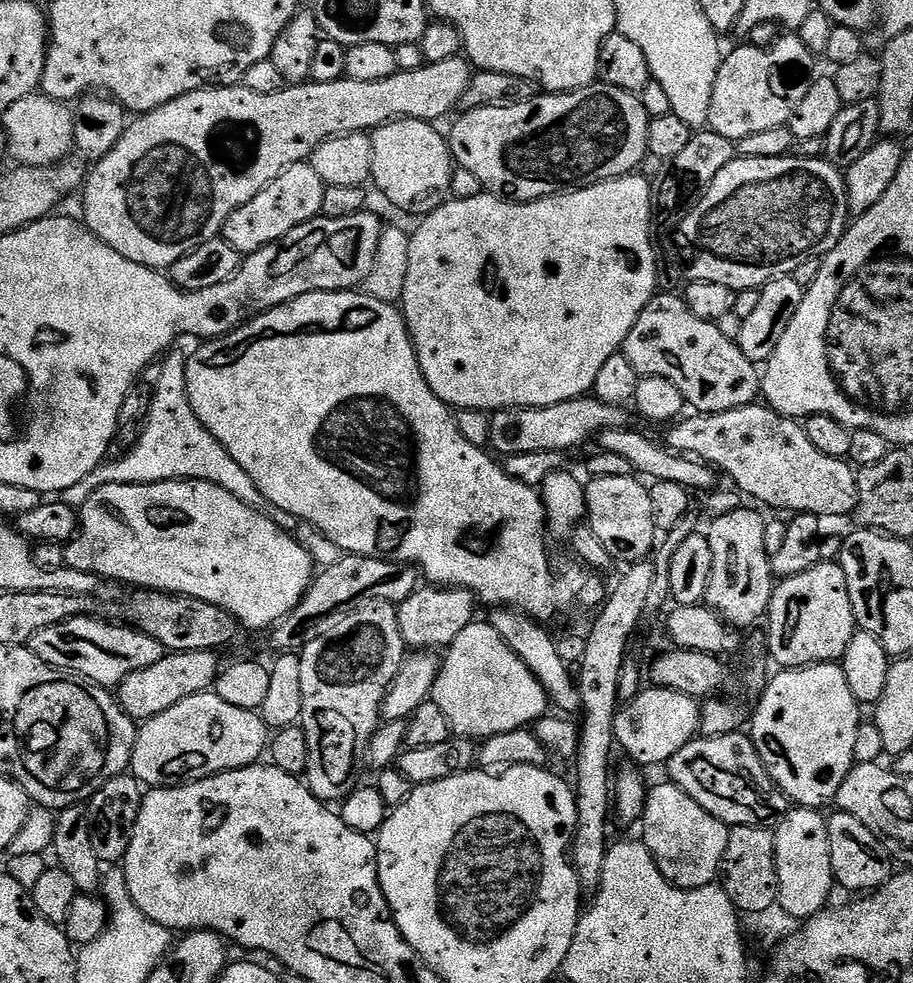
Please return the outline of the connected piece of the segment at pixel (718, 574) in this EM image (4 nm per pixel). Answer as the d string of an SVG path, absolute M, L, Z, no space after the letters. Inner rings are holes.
M745 506L730 514L715 517L712 525L706 529L710 542L712 565L710 582L704 595L707 607L719 614L725 624L737 630L745 630L751 624L765 619L774 591L772 562L766 550L764 537L765 517L755 512L757 509Z

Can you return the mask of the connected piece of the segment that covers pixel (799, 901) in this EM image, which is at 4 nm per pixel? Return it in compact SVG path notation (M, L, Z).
M789 807L786 815L775 825L776 873L780 887L779 907L788 916L803 922L825 911L828 895L834 889L830 862L830 834L823 811L814 808Z

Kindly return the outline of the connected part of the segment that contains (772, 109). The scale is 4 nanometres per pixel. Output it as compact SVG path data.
M784 34L769 48L736 48L720 62L714 94L710 98L710 118L707 127L730 141L750 138L762 130L788 123L794 106L802 102L814 79L814 57L802 46L799 35Z

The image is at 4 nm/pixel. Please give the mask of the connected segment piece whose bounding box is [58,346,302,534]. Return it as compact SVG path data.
M180 346L173 347L163 357L162 374L156 380L146 430L142 430L138 446L134 446L130 453L101 464L89 476L82 478L82 482L59 493L60 503L79 510L86 498L90 498L90 494L94 494L94 490L104 484L157 484L163 480L205 480L222 486L222 490L230 490L234 498L246 502L246 506L270 518L274 526L293 534L299 533L302 521L294 514L286 514L286 510L278 510L278 506L274 506L274 502L270 502L270 498L266 498L266 494L262 494L262 490L254 486L254 478L250 478L250 474L246 474L246 470L242 470L242 466L238 466L238 462L234 462L228 451L208 433L206 426L202 426L190 406L186 386L187 369L186 352L183 352Z

